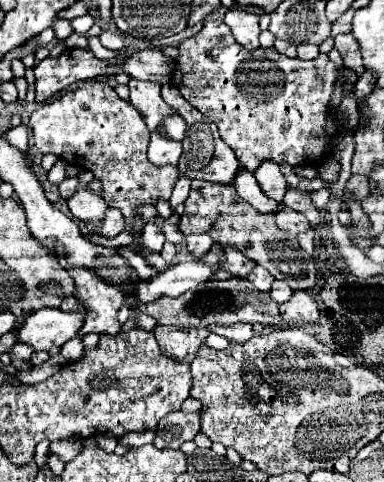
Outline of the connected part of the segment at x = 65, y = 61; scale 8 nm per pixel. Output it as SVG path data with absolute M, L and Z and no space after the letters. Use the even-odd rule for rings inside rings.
M66 49L58 57L46 57L34 67L36 101L42 103L72 83L96 79L108 71L110 61L96 59L90 49Z

